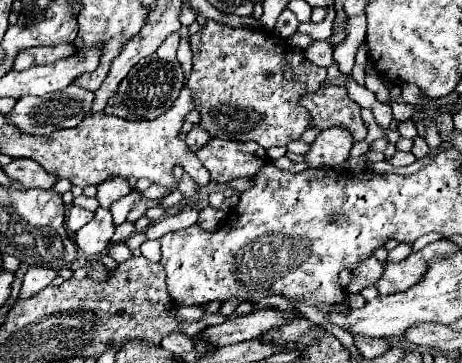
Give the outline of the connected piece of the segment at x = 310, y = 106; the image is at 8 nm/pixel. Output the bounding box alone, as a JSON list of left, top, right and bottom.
[299,84,367,142]

